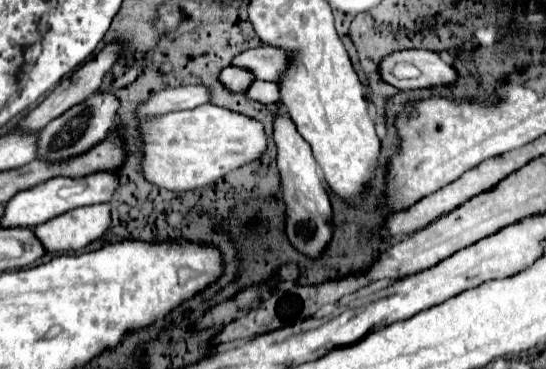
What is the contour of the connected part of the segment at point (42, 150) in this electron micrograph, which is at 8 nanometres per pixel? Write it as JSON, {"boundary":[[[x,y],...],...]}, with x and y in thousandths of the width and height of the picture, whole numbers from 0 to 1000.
{"boundary":[[[203,247],[170,252],[163,268],[123,295],[112,317],[82,339],[82,355],[71,371],[71,425],[86,436],[112,436],[112,431],[126,431],[134,420],[145,420],[167,404],[170,393],[189,382],[200,350],[211,339],[214,301],[218,301],[218,268],[211,252]]]}

